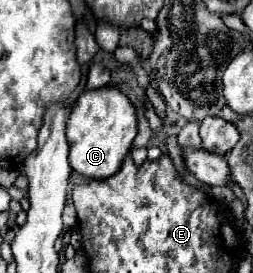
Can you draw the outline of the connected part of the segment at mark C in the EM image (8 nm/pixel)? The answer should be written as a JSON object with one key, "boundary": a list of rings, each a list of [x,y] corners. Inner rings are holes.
{"boundary":[[[102,87],[84,91],[66,123],[66,137],[70,143],[70,165],[76,173],[90,179],[108,179],[118,173],[124,157],[132,149],[136,127],[136,113],[130,99],[116,87]]]}

